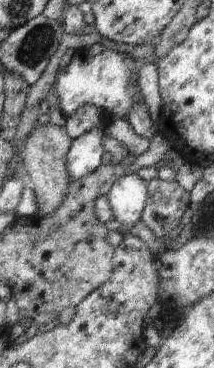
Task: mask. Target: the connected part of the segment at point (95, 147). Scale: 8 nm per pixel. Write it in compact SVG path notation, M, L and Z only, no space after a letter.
M106 129L88 130L78 136L67 153L67 170L71 179L80 179L103 165L103 143Z

